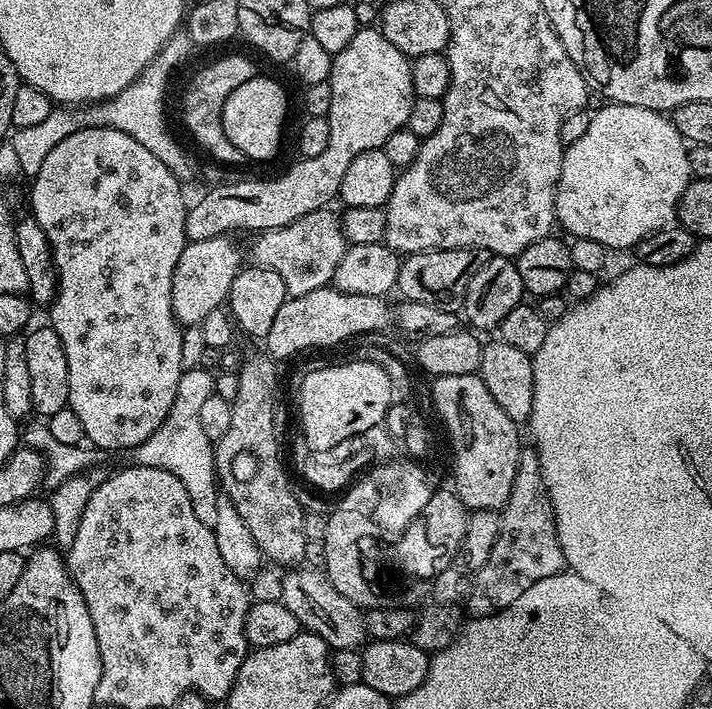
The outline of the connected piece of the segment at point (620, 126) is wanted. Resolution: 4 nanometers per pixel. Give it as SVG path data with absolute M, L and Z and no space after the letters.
M611 102L605 103L603 106L605 108L600 108L597 112L593 111L591 113L590 130L586 130L586 134L582 134L582 138L578 138L578 142L565 147L562 170L556 187L556 224L559 227L564 227L569 232L569 237L594 238L594 242L602 242L602 246L609 250L615 250L615 248L632 250L635 249L640 240L656 232L663 233L667 224L676 220L676 207L680 204L682 194L694 179L692 160L688 157L688 149L690 148L682 132L675 128L673 121L663 112L655 112L642 106L626 106L625 104Z

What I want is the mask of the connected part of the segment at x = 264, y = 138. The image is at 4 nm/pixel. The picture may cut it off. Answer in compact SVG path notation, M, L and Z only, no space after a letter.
M257 74L250 78L250 82L242 82L242 86L226 98L226 106L222 106L222 126L226 130L226 138L230 138L230 142L234 142L249 161L268 160L280 148L287 112L288 96L283 86L264 74Z

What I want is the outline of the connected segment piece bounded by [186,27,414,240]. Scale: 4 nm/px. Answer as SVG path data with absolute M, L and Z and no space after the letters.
M375 27L361 28L359 32L354 34L354 38L350 40L346 50L335 53L332 57L332 74L328 77L328 85L330 86L330 94L334 94L334 102L330 102L330 114L327 116L330 122L330 143L326 146L326 150L322 150L322 154L318 154L318 158L313 160L297 159L297 164L292 164L285 170L281 176L276 176L273 180L240 180L237 184L220 184L217 188L212 188L196 205L191 205L186 214L186 237L188 240L205 240L206 238L218 238L229 234L236 234L236 231L252 232L251 234L259 234L268 232L271 228L281 228L290 222L294 222L298 218L302 218L311 212L318 212L329 207L331 200L335 201L340 194L342 186L342 178L346 174L347 167L350 162L354 162L354 158L358 158L358 154L362 154L366 150L374 150L375 148L383 148L386 138L390 138L390 134L394 134L399 128L407 125L410 118L410 110L412 109L412 101L414 93L412 91L412 66L409 57L402 54L402 50L398 50L398 46L390 46L390 42Z

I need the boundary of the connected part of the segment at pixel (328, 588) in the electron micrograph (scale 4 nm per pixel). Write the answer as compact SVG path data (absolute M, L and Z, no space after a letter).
M307 566L297 567L283 577L281 601L297 618L301 629L318 634L332 650L359 649L369 639L365 613L350 598L338 594L323 571Z

